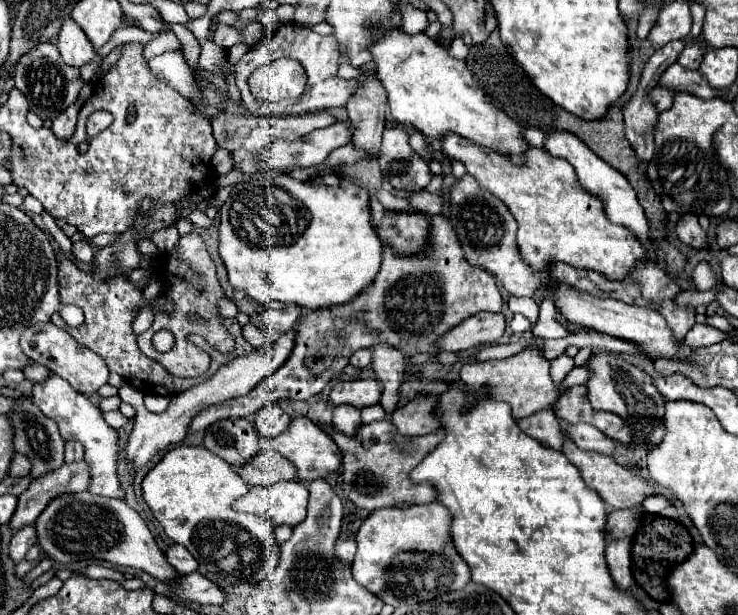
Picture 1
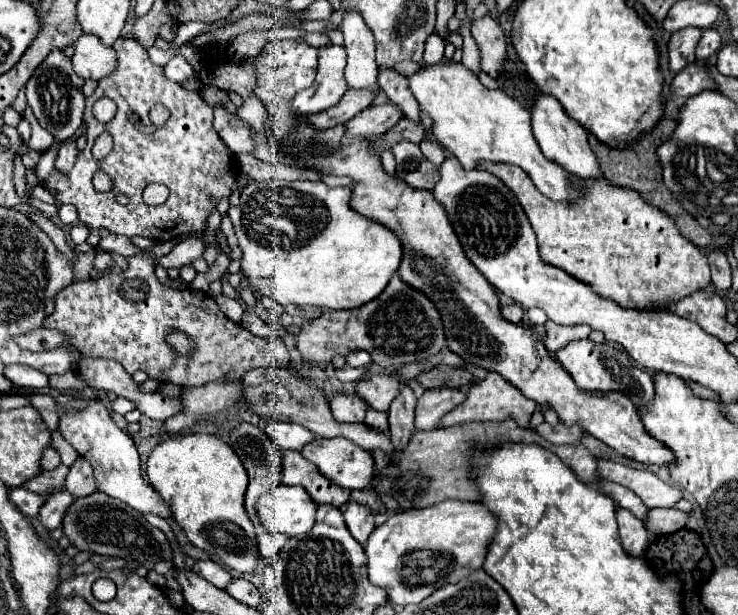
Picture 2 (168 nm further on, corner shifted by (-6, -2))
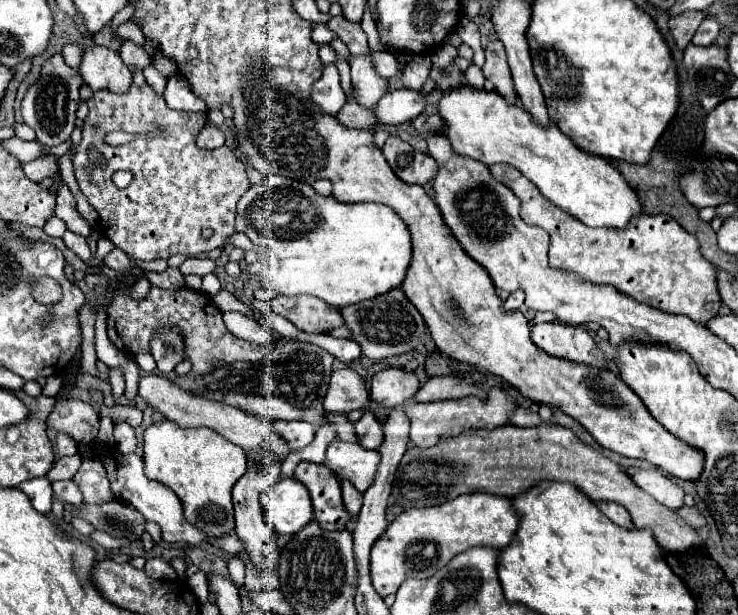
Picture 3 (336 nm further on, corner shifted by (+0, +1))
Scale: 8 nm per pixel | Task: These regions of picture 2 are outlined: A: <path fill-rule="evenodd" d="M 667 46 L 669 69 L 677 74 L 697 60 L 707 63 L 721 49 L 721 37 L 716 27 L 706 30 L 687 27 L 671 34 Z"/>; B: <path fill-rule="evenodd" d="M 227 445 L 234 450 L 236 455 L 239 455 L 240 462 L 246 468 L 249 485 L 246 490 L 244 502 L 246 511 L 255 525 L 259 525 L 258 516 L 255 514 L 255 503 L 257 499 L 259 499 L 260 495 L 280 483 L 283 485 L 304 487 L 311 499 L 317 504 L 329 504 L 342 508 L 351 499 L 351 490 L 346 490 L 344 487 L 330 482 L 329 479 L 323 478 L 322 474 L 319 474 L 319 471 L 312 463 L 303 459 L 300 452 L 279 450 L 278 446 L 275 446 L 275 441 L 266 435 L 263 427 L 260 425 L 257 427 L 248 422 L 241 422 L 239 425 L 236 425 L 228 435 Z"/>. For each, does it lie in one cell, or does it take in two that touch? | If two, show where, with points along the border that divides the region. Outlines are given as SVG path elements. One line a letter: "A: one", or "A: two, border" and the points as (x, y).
A: two, border (703, 30), (694, 49), (694, 56), (697, 59)
B: two, border (281, 450), (280, 466), (281, 482)

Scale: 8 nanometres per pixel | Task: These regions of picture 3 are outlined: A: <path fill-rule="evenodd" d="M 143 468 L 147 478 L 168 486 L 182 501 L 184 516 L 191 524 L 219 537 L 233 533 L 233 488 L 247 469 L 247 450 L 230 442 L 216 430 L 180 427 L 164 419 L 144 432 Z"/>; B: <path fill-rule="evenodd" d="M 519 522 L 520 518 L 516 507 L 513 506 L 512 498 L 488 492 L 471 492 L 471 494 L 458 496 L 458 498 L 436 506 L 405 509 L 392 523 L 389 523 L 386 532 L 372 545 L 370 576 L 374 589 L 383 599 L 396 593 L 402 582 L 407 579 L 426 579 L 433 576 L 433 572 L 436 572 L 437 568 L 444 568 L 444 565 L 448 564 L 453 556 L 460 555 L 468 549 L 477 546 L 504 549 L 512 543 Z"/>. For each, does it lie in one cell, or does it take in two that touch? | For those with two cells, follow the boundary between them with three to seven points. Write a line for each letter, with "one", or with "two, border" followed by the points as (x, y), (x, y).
A: one
B: one

